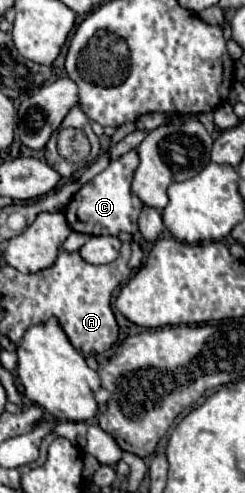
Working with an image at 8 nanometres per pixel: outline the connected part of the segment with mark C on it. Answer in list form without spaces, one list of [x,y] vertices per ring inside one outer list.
[[[131,150],[125,156],[113,160],[101,174],[97,174],[77,194],[73,194],[65,210],[69,226],[75,232],[89,236],[117,236],[121,232],[137,234],[139,232],[137,221],[143,208],[143,203],[131,192],[131,182],[137,164],[139,156],[135,150]]]

